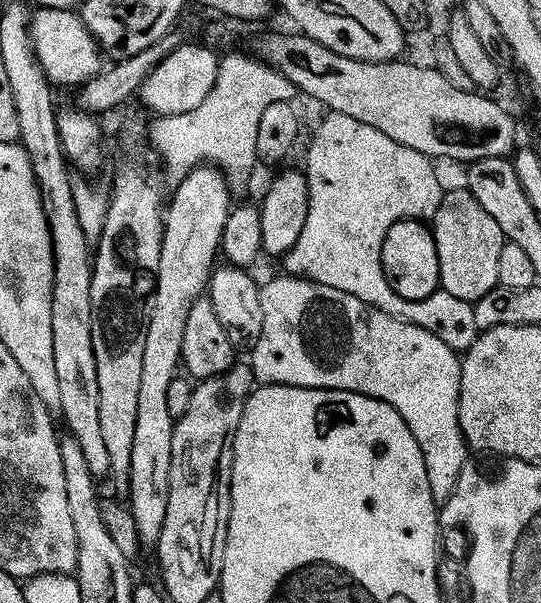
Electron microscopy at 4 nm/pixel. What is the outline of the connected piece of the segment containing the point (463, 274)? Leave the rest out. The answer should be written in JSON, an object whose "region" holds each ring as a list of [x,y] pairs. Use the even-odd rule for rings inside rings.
{"region":[[[441,206],[436,209],[430,220],[432,241],[436,247],[436,271],[439,287],[442,289],[443,295],[469,302],[479,300],[486,291],[486,285],[484,285],[484,236],[480,233],[479,222],[476,221],[477,213],[472,212],[467,212],[464,208]]]}

